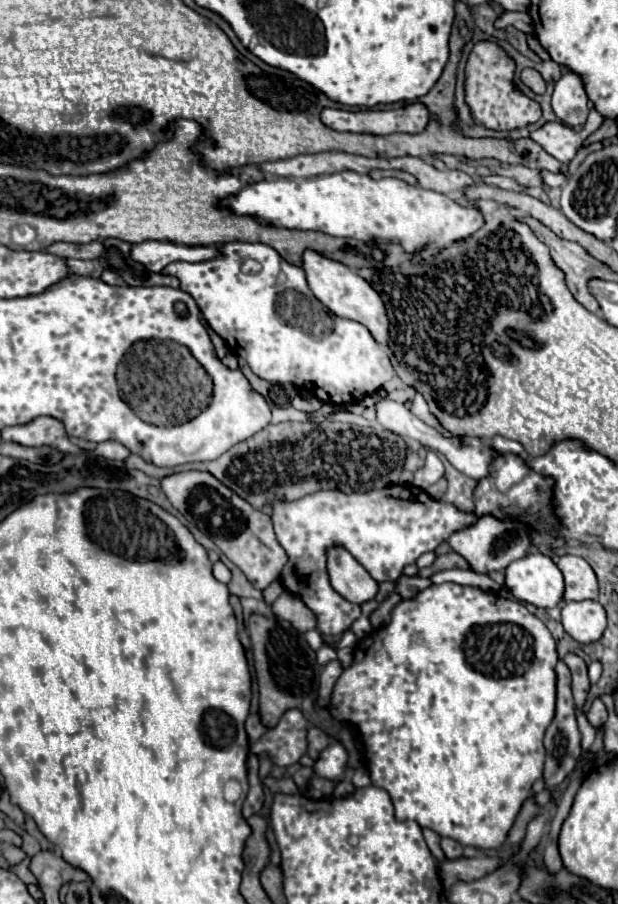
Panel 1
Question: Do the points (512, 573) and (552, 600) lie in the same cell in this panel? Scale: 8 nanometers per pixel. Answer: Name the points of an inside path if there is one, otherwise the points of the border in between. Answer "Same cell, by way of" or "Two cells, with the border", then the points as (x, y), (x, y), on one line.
Same cell, by way of (538, 599)

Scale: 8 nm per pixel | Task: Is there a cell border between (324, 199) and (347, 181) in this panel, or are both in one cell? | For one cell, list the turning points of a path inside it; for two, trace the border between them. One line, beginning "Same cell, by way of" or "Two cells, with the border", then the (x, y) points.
Same cell, by way of (338, 196)

